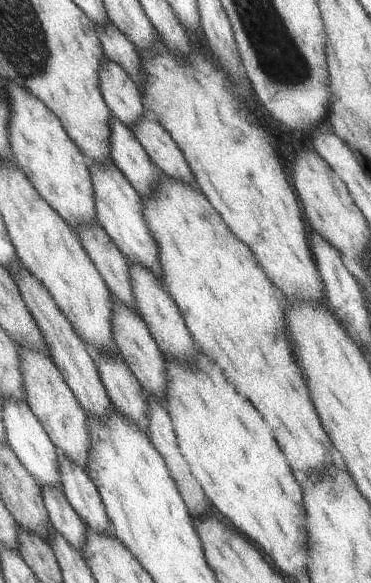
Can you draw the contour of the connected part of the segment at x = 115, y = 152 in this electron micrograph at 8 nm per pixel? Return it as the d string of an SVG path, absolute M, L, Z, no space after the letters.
M117 118L110 119L110 159L142 197L156 192L161 176L153 173L152 159L132 129Z

